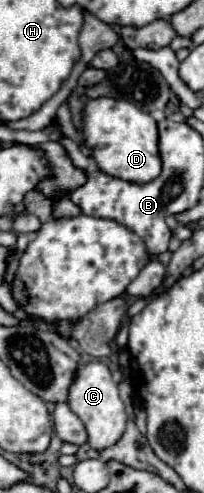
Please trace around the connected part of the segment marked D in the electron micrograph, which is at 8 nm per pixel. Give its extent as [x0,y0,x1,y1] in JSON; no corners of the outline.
[83,98,161,182]

